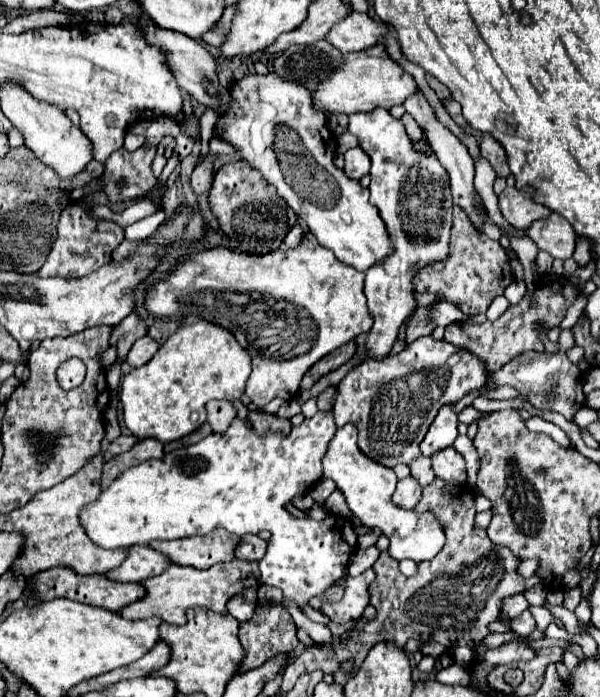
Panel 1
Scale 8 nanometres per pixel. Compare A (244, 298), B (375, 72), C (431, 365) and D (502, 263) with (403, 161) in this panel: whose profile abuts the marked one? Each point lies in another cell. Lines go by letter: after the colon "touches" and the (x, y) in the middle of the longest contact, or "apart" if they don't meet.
A: touches (367, 304)
B: touches (369, 111)
C: touches (376, 359)
D: touches (437, 261)

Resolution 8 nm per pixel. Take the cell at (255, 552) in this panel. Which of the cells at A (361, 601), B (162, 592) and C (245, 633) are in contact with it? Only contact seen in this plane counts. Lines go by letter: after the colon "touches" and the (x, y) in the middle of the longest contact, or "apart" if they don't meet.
A: apart
B: touches (246, 559)
C: apart

